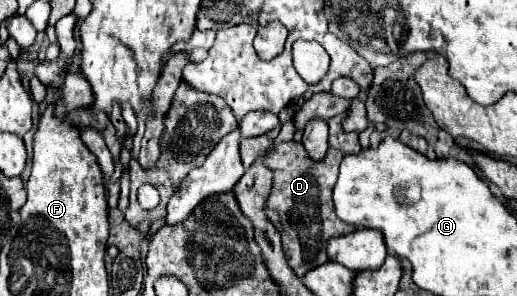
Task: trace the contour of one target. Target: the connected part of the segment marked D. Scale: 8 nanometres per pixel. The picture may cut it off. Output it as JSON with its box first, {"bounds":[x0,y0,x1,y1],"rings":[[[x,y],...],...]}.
{"bounds":[264,113,360,279],"rings":[[[348,113],[344,115],[338,115],[330,121],[330,141],[328,141],[328,153],[324,159],[320,161],[314,161],[308,157],[306,149],[302,143],[296,143],[296,141],[286,141],[286,143],[280,143],[276,145],[264,159],[264,165],[274,173],[274,179],[272,179],[272,189],[270,189],[270,195],[266,199],[266,205],[264,205],[264,213],[266,217],[272,221],[272,225],[276,225],[276,229],[280,231],[280,237],[282,237],[282,249],[284,249],[284,255],[288,259],[288,265],[290,269],[296,273],[298,279],[304,277],[304,273],[312,271],[314,267],[320,267],[324,263],[330,261],[330,257],[326,255],[326,241],[332,239],[332,237],[340,237],[340,235],[346,235],[350,233],[354,227],[340,221],[338,215],[334,213],[334,203],[332,203],[332,187],[336,183],[336,175],[338,175],[338,165],[340,165],[340,159],[344,155],[354,155],[354,153],[360,153],[360,143],[358,143],[358,133],[346,133],[342,127],[340,127],[340,121],[346,117]]]}

